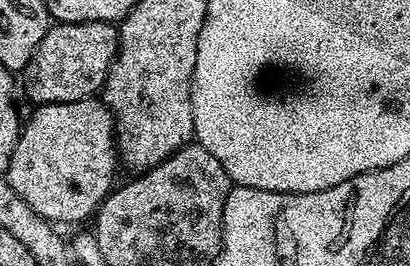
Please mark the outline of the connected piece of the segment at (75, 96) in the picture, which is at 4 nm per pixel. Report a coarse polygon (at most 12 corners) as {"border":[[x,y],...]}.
{"border":[[49,26],[23,69],[36,105],[93,98],[117,28]]}

